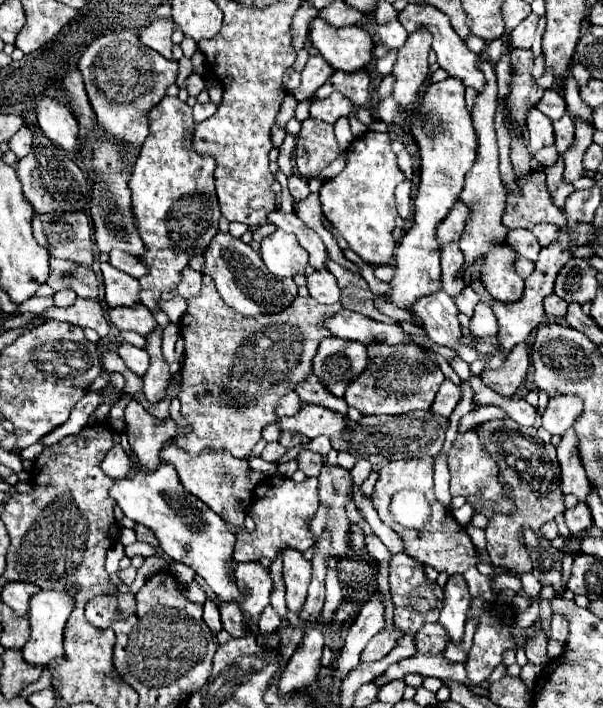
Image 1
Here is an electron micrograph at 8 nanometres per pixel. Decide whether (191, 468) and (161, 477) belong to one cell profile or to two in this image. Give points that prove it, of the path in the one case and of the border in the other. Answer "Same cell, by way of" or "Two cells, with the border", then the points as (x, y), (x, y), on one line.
Two cells, with the border (160, 460), (166, 461), (175, 467), (183, 487), (189, 493), (195, 495), (196, 498), (201, 499), (217, 515), (220, 515)

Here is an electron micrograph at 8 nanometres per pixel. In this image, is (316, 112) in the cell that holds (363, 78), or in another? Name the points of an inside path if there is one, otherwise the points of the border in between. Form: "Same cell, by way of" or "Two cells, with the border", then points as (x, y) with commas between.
Two cells, with the border (313, 99), (324, 99), (331, 95), (331, 93), (339, 92), (351, 101), (355, 109)

